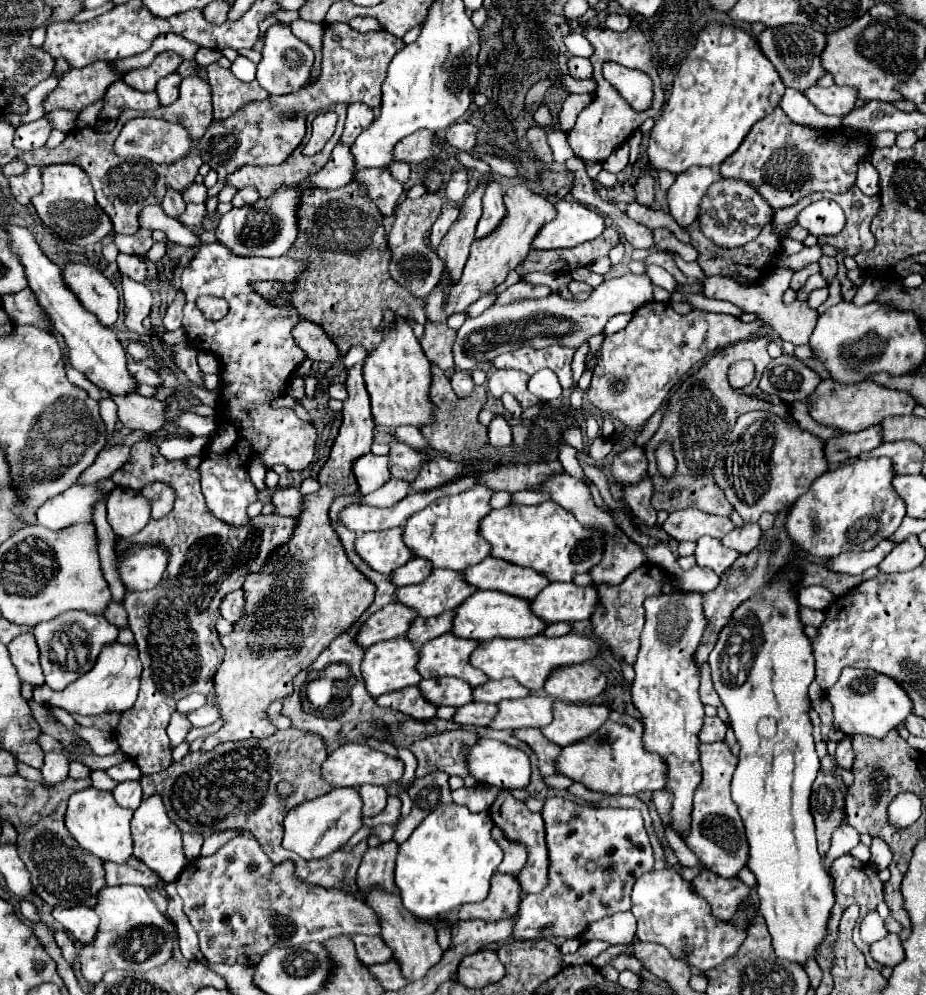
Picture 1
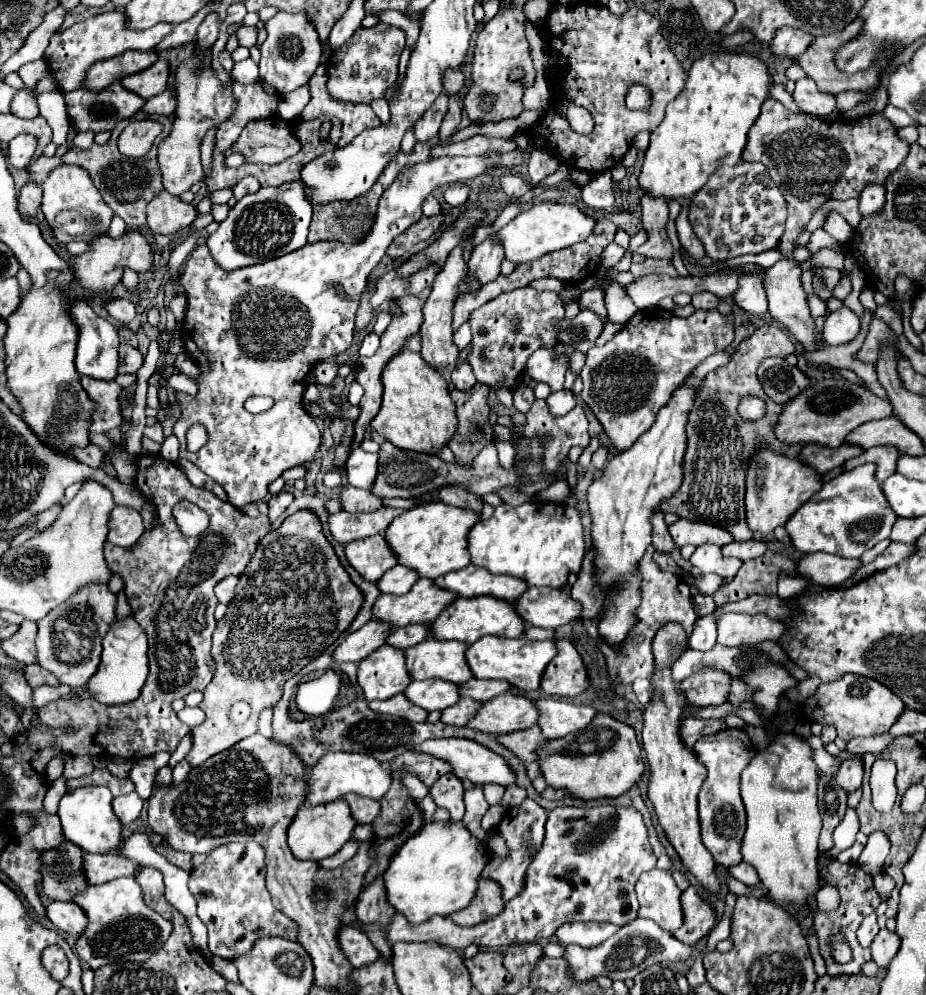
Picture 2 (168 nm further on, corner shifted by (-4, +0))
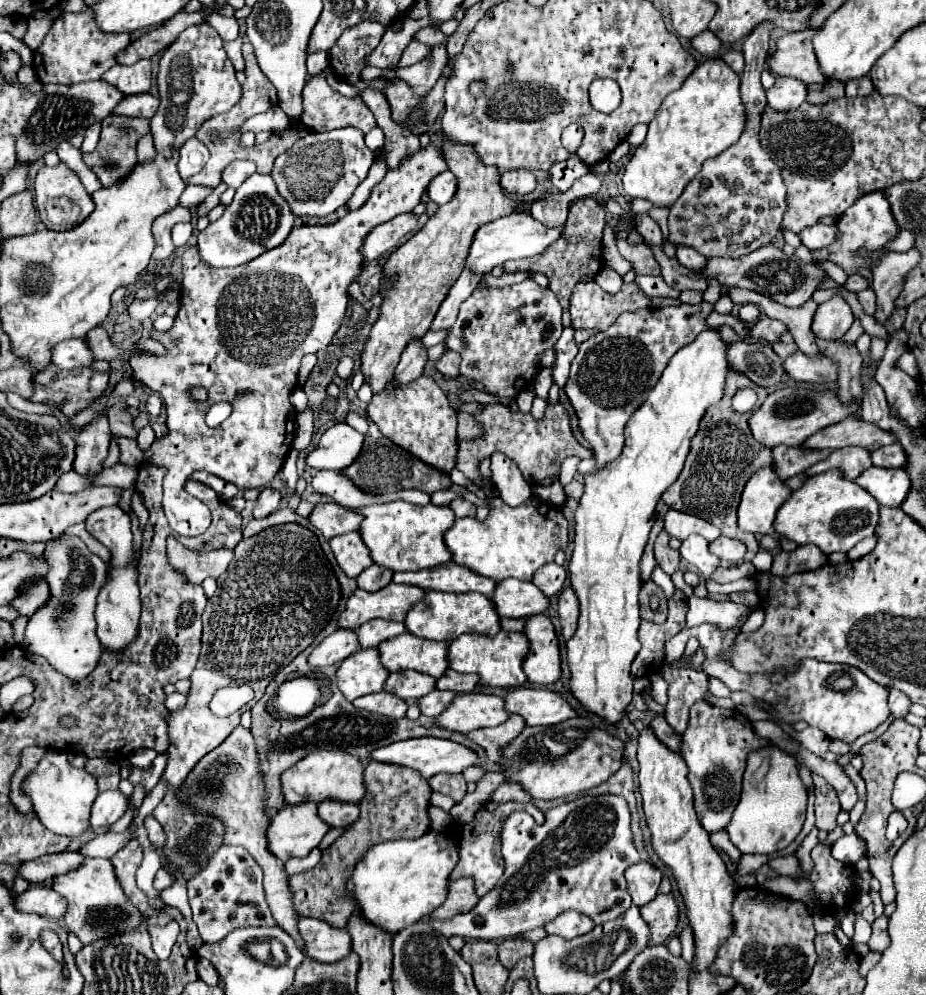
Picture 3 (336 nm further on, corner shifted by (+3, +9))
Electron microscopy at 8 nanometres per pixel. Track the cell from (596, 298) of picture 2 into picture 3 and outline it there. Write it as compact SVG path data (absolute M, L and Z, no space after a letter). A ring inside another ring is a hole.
M595 281L577 283L571 295L573 329L599 329L605 331L625 311L649 307L651 301L637 289L635 283L625 285L619 293L605 293Z

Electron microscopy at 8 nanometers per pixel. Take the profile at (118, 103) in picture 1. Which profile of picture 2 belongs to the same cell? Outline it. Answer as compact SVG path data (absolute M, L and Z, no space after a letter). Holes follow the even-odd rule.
M120 82L108 86L100 92L72 90L72 92L64 94L64 100L66 100L66 110L68 110L68 116L70 116L70 122L76 124L78 130L92 130L92 132L112 130L120 120L132 118L146 104L146 100L142 96L136 96L134 92L128 92Z

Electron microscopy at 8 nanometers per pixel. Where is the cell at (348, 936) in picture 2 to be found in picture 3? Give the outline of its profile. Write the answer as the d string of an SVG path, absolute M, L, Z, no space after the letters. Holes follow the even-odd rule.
M299 917L303 953L321 963L335 963L351 953L351 937L345 929L333 929L319 919Z

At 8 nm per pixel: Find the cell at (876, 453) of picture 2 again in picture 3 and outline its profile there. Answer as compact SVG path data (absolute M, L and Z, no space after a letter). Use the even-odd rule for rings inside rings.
M843 447L833 451L827 459L815 463L813 467L809 467L805 471L807 477L829 471L829 469L839 469L841 475L845 479L857 479L857 475L861 475L863 469L871 467L871 459L869 459L869 449L863 447Z

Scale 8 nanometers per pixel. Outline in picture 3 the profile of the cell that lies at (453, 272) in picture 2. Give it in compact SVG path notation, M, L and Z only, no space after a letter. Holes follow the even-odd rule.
M419 339L411 341L411 343L405 347L403 355L401 355L399 365L395 367L393 381L401 383L401 385L411 383L413 379L417 379L417 377L423 375L425 363L427 363L427 351L425 351L425 347L421 345Z

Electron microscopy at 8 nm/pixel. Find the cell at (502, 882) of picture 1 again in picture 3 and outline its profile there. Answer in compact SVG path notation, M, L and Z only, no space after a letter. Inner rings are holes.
M461 877L449 883L449 895L445 899L445 903L441 907L437 907L433 911L433 915L429 915L431 919L443 921L449 917L455 917L459 913L467 913L475 907L477 903L477 895L473 891L473 879L471 877Z

